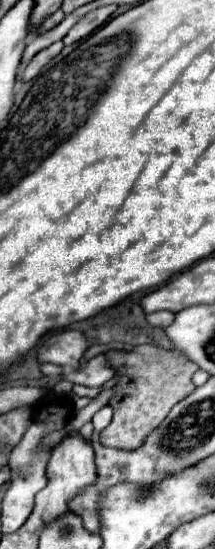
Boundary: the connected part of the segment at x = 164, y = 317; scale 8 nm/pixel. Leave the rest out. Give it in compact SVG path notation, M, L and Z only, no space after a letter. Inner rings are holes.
M153 312L147 316L147 322L151 326L159 326L159 328L167 328L173 320L175 320L173 312Z

